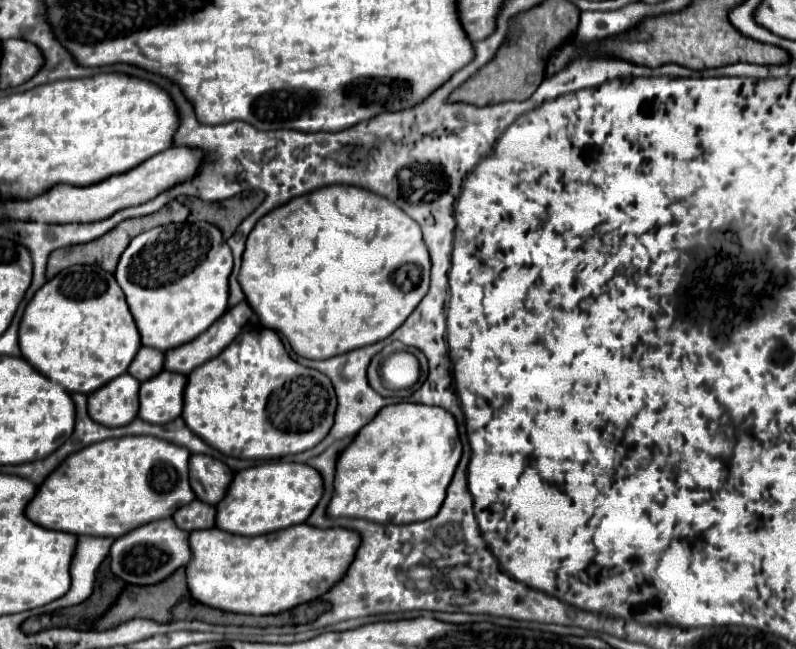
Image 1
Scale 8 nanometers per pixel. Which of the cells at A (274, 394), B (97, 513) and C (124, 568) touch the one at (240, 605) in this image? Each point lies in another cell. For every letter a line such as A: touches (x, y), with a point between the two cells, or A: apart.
A: apart
B: apart
C: touches (189, 550)

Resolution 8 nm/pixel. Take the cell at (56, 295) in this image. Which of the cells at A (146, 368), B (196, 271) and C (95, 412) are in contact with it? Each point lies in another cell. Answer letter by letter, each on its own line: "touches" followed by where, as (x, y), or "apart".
A: touches (133, 358)
B: touches (128, 309)
C: touches (108, 382)

